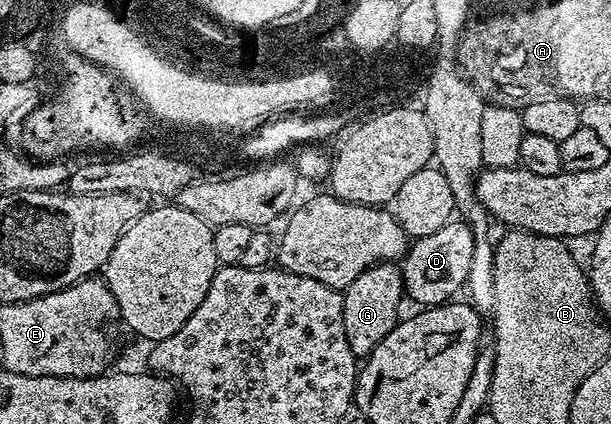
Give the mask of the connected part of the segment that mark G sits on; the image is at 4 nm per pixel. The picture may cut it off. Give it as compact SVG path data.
M394 263L371 265L346 286L342 293L342 322L348 347L352 347L355 358L369 357L370 352L394 330L400 320L398 304L401 301L404 301L402 271Z

